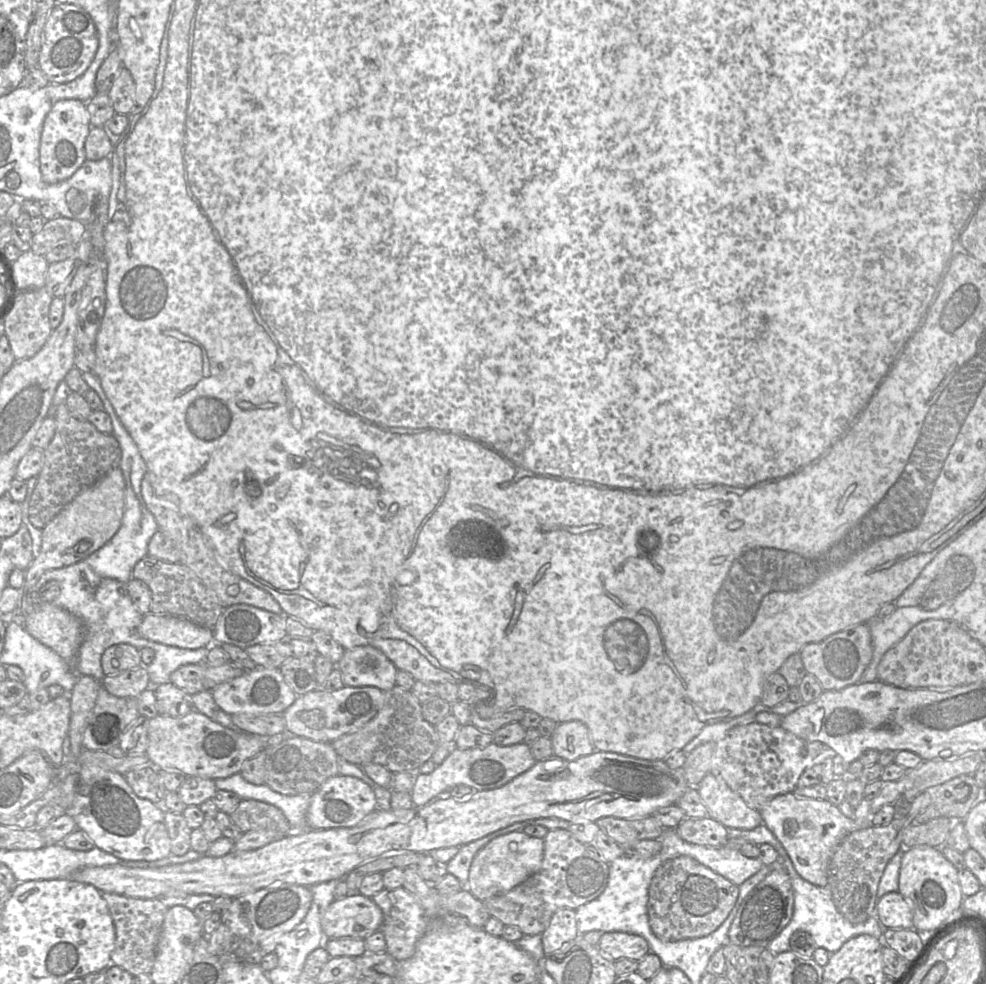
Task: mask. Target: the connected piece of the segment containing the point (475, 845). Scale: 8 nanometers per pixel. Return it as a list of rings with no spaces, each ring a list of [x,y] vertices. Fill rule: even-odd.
[[[538,818],[514,823],[479,840],[460,846],[457,855],[447,863],[447,872],[460,881],[463,889],[467,889],[470,867],[477,852],[493,839],[511,832],[523,831],[529,825],[538,825]]]

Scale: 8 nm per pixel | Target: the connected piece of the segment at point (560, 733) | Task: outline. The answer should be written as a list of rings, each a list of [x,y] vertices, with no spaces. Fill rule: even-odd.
[[[578,720],[559,723],[551,736],[553,754],[568,761],[595,751],[587,726]]]

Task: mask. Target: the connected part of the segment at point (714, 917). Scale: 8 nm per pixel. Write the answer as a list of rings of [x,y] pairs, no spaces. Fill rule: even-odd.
[[[689,856],[665,861],[655,871],[648,890],[648,919],[652,932],[662,941],[699,938],[714,932],[728,917],[739,895],[739,886]]]

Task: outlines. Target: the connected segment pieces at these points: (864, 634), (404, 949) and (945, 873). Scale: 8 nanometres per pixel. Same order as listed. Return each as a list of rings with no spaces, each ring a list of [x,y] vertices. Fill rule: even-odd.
[[[858,624],[834,633],[821,642],[809,643],[799,652],[807,673],[813,675],[823,690],[841,690],[859,682],[873,655],[868,624]]]
[[[404,887],[384,888],[371,898],[383,912],[381,930],[386,940],[386,951],[396,961],[409,959],[415,952],[420,938],[428,929],[429,919],[418,900]]]
[[[915,846],[903,850],[898,891],[912,907],[913,928],[916,931],[933,931],[952,919],[952,914],[961,907],[964,895],[958,871],[937,847]]]

